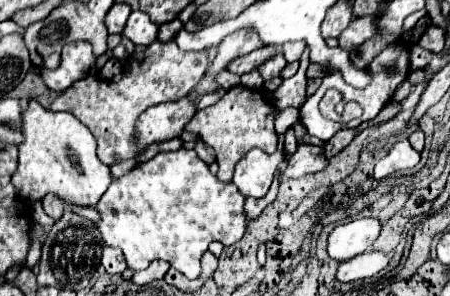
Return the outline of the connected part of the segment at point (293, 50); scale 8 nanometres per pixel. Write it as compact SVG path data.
M301 41L283 45L283 55L285 55L285 59L287 59L289 63L299 61L299 59L301 59L301 55L303 55L303 51L305 51L305 43L301 43Z

